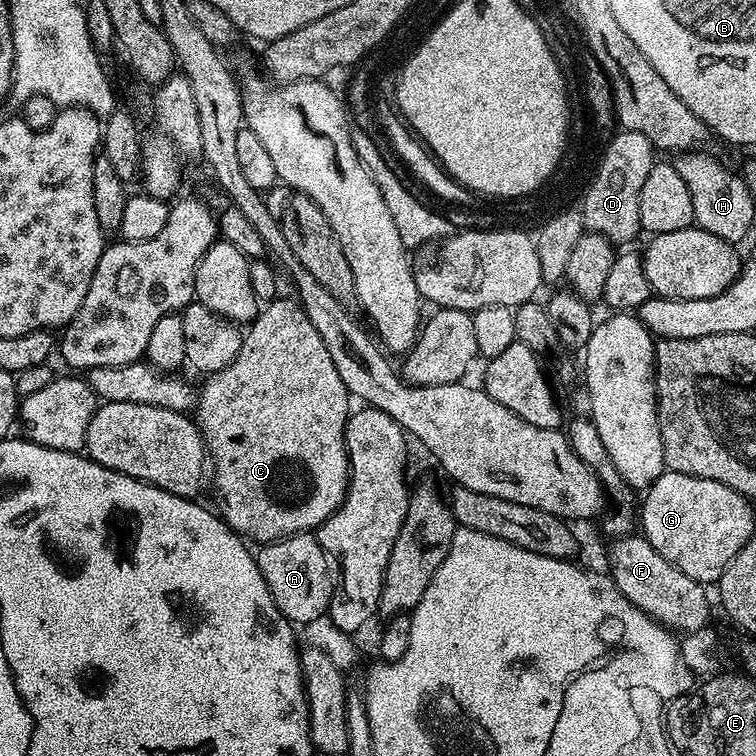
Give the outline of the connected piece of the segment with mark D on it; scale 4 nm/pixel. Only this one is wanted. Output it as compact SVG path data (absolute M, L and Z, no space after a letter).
M617 131L602 149L604 157L591 177L591 184L582 196L584 227L589 232L597 232L617 246L628 246L636 235L641 235L638 198L654 163L654 149L646 134Z

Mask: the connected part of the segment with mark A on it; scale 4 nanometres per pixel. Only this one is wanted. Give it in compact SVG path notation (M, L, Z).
M300 532L296 536L276 540L273 544L261 544L254 555L278 610L282 610L284 617L293 625L309 624L314 622L314 618L327 613L328 604L332 601L334 572L330 567L330 557L322 550L312 532Z

